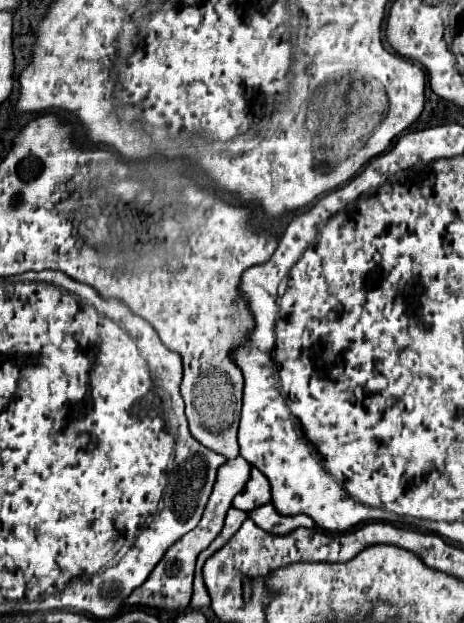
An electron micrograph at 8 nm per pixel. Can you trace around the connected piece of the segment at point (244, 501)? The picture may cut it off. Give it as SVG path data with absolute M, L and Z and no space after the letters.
M251 469L251 477L243 491L233 499L233 507L241 511L253 511L271 501L271 487L267 477L259 473L259 469Z

